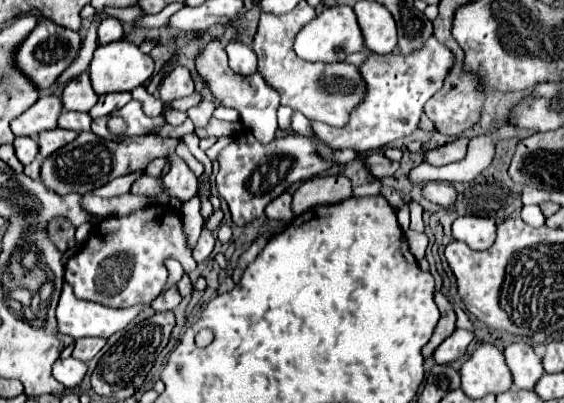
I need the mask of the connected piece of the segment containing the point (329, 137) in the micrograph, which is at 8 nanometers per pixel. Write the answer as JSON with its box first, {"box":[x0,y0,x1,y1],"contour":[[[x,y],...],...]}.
{"box":[311,37,453,151],"contour":[[[431,37],[431,41],[427,41],[427,47],[419,49],[419,53],[411,53],[407,57],[403,57],[399,51],[391,55],[373,53],[361,65],[361,73],[367,83],[367,97],[363,107],[359,105],[359,109],[351,113],[351,121],[341,129],[325,123],[311,123],[311,125],[319,135],[319,139],[333,149],[351,147],[355,151],[371,151],[389,145],[413,133],[413,129],[419,125],[423,105],[441,89],[443,79],[451,69],[451,65],[453,65],[451,51],[445,45],[437,43],[435,37]]]}

